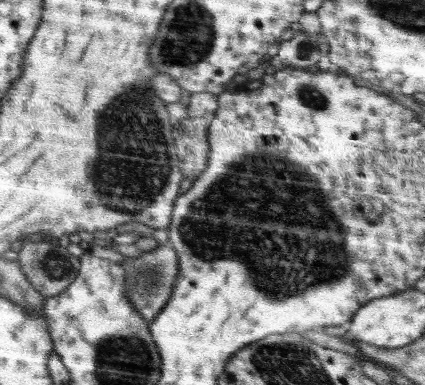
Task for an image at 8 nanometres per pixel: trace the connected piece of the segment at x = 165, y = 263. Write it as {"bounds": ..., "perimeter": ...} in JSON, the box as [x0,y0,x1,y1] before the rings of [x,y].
{"bounds":[120,243,179,322],"perimeter":[[[166,243],[149,252],[141,252],[139,256],[129,256],[120,264],[125,266],[125,285],[127,285],[127,295],[133,303],[133,307],[141,313],[141,316],[151,322],[153,317],[167,305],[173,287],[175,287],[175,279],[179,275],[179,258],[174,248]]]}

